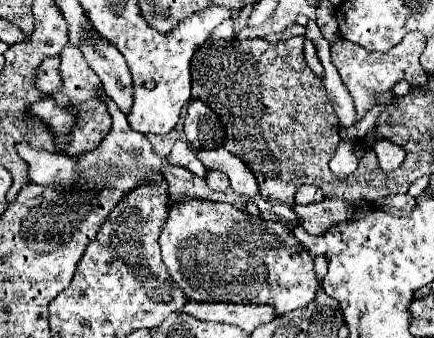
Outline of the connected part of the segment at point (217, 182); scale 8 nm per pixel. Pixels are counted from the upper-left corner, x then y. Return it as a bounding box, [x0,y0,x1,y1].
[206,171,230,191]

